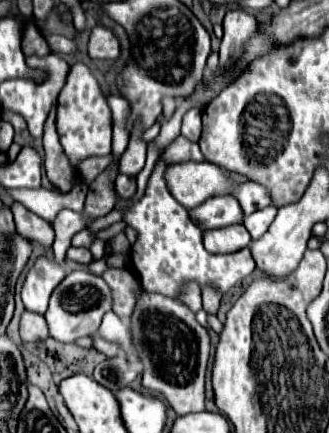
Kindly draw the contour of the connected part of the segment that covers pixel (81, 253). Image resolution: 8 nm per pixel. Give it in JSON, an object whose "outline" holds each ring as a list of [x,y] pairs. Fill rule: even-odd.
{"outline":[[[68,248],[68,252],[66,252],[66,258],[68,260],[74,260],[74,262],[80,262],[80,264],[88,264],[88,262],[92,262],[92,254],[90,254],[90,250],[88,248]]]}

